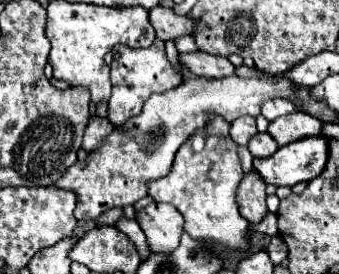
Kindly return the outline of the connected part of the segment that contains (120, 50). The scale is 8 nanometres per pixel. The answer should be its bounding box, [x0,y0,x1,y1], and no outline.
[110,39,182,127]

